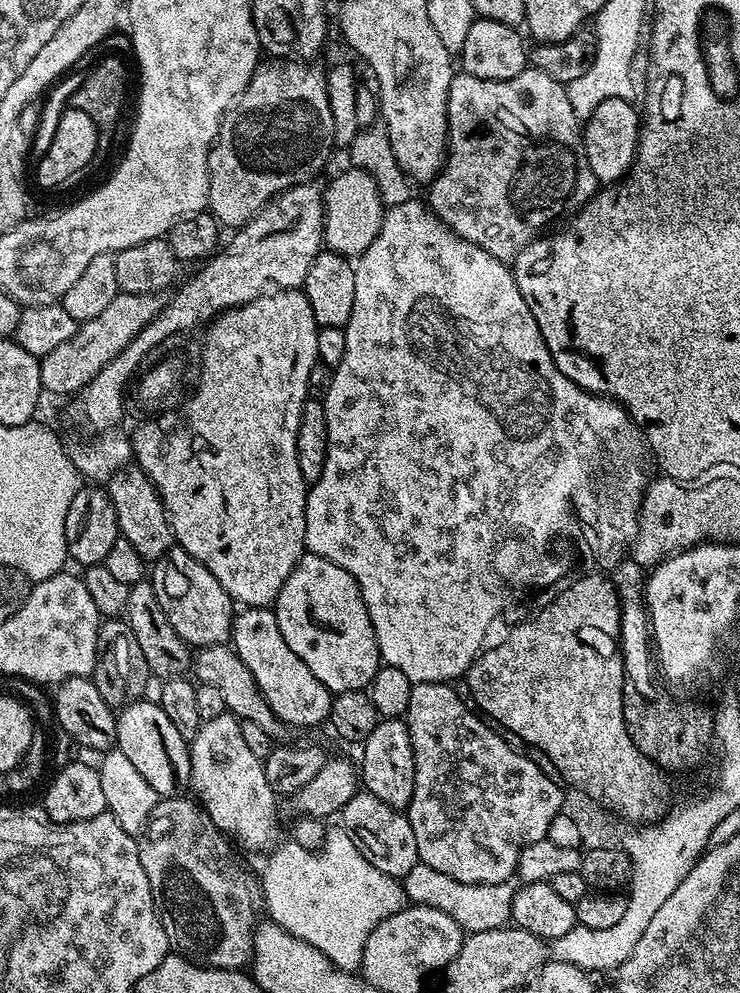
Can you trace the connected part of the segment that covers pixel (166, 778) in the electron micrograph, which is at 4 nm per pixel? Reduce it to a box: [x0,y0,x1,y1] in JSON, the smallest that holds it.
[115,699,192,797]

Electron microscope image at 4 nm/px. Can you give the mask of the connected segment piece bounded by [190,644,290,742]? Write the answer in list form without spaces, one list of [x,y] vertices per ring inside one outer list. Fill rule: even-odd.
[[[228,644],[195,649],[190,660],[190,672],[197,685],[214,686],[214,690],[218,690],[225,709],[233,716],[241,721],[249,720],[262,726],[262,730],[266,730],[266,734],[273,742],[284,742],[289,739],[289,725],[273,716],[271,710],[268,709],[268,703],[264,700],[264,695],[256,689],[256,684],[252,681],[252,676],[246,670],[246,666]]]

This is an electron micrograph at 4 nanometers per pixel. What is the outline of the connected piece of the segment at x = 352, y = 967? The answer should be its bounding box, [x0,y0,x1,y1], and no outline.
[259,826,406,973]

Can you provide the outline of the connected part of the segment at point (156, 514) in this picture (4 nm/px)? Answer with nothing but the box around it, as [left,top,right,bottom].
[106,466,174,562]

